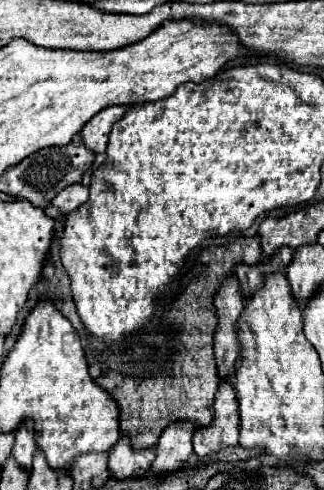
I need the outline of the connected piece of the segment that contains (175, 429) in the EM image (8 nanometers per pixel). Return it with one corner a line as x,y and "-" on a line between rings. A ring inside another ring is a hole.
189,420
169,424
167,430
163,430
163,436
155,446
157,450
153,460
155,472
177,472
183,468
183,460
187,460
193,454
193,444
191,444
193,430
195,424

